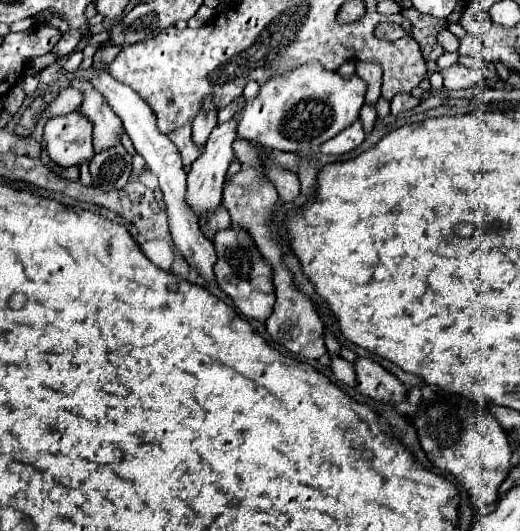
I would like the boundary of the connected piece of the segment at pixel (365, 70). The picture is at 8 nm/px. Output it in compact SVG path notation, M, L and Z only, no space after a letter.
M358 63L356 75L366 81L366 105L376 105L380 99L380 85L382 85L382 71L374 63Z

